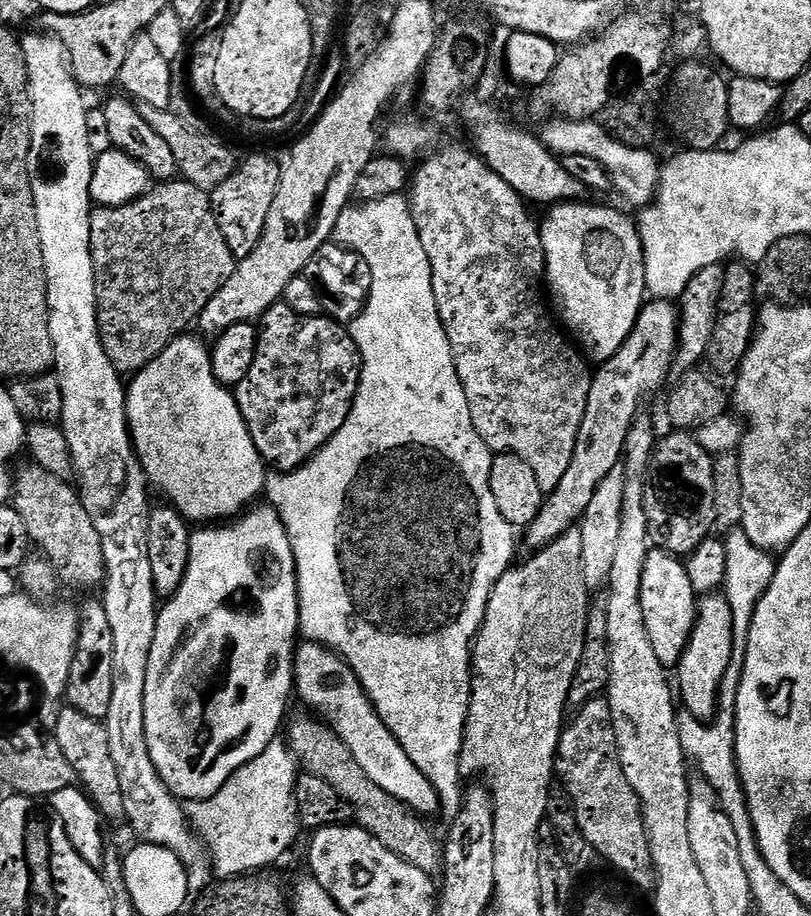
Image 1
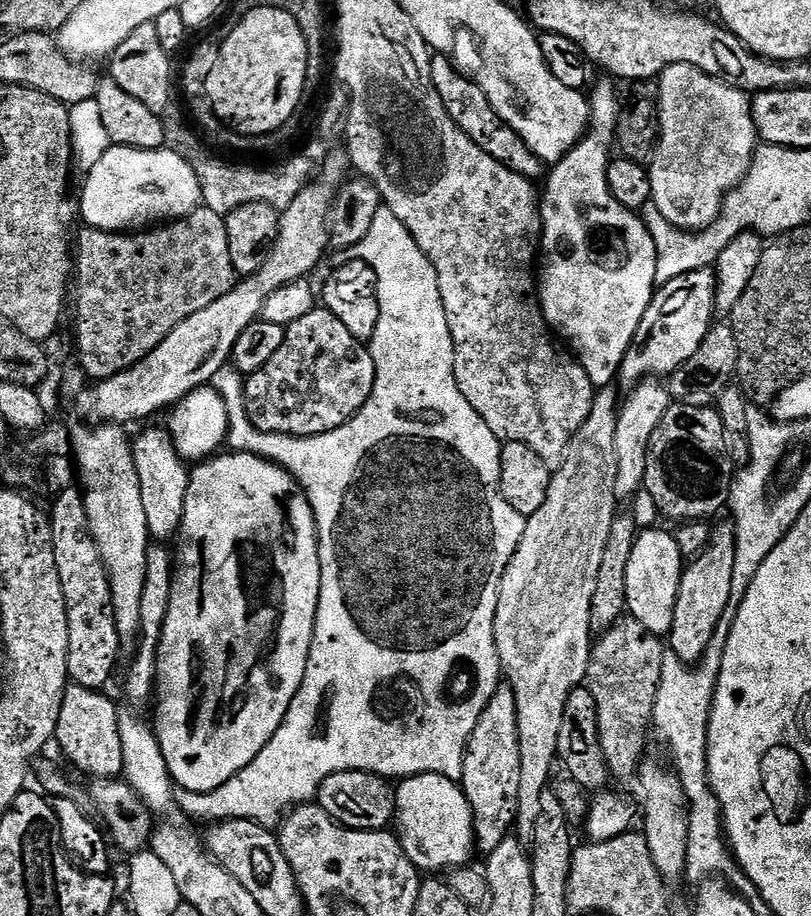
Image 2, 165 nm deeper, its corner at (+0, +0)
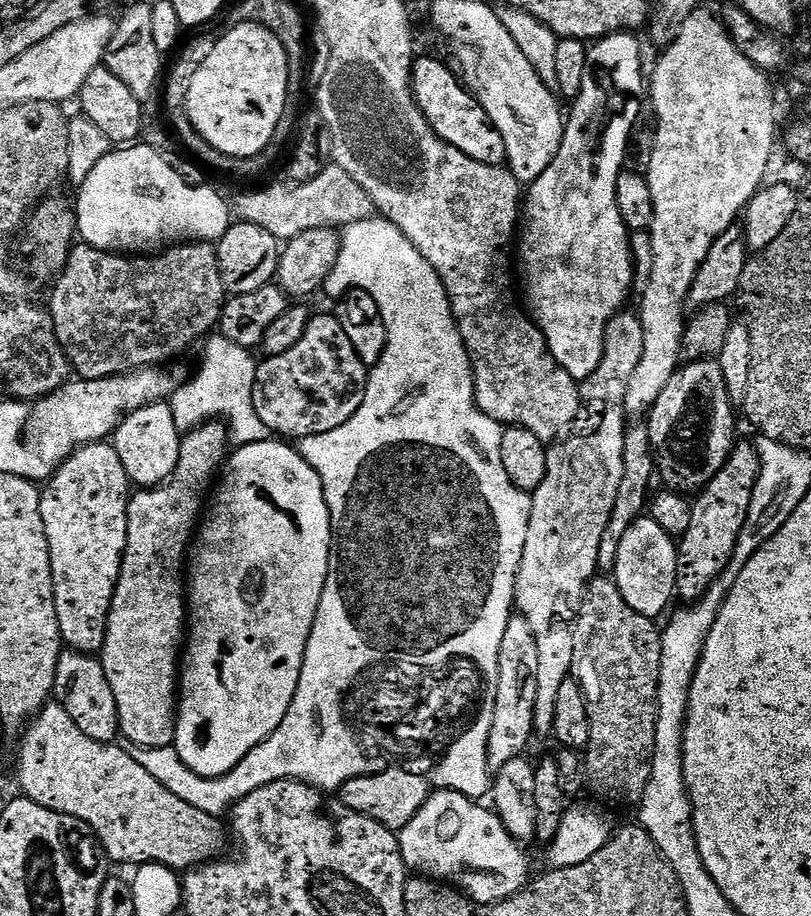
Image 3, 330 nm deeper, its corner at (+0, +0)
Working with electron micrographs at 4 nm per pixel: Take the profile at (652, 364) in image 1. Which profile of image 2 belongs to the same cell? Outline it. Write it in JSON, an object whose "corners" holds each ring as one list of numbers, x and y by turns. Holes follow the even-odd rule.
{"corners":[[712,268,682,274,670,282,659,285,652,293,652,301,646,314,642,314,642,322,634,334,632,345,626,350,620,367,618,384,621,384,624,390,631,390,649,378,667,378,677,372,690,358,694,358,694,350,698,350,702,338,706,338,706,334,712,329,715,304,716,274]]}

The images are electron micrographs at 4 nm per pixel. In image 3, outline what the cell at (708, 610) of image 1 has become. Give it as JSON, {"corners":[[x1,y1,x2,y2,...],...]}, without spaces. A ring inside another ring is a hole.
{"corners":[[737,443,728,461,714,478,692,500,690,530,679,537,676,549,676,596,684,602,701,600,710,586,726,570,736,549,742,526,750,514,754,486,760,477,762,456,752,444]]}

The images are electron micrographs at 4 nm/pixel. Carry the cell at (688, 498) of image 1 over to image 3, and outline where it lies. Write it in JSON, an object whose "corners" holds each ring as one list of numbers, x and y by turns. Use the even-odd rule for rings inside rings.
{"corners":[[715,359,684,364,666,382,666,390,658,394,658,402,647,413,646,425,659,479,664,479,671,491,699,493,722,470,737,439,736,416,732,411,734,405,726,390,726,378,722,378]]}

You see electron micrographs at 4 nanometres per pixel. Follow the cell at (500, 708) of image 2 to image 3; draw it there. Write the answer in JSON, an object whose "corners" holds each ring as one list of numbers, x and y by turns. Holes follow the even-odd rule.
{"corners":[[513,614,508,619,506,634,502,634,502,650,498,650,498,698,494,698,494,726,490,728,488,739,488,767,499,770,506,762,521,759,536,732,534,726,534,706,538,702,538,642,530,622,524,616]]}

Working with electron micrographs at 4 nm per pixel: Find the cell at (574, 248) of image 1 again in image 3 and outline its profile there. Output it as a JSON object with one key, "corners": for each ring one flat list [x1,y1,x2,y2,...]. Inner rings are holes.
{"corners":[[615,32,595,41,588,48,586,78,582,78,582,90,576,95,576,99,571,101,572,113,569,111,564,121,562,146,558,146,558,154,554,158,554,162,550,162,550,166,546,166,546,170,542,170,538,179,527,185,526,195,522,200,522,235,518,240,518,260,519,263,520,260,524,263,524,292,522,288,522,296,523,299,524,296,528,299,526,308,530,313,530,319,539,326,540,333,546,338,548,348,554,354,554,358,560,363,562,370,566,370,566,374,570,374,570,378,574,378,578,382,590,378,590,374,594,374,594,370,598,370,598,362,602,362,604,353,604,335,608,329,608,323,613,320,617,312,627,305,624,303,627,302,628,295,632,292,632,279,636,276,634,240,628,231,626,222,622,222,622,214,618,214,618,198,616,197,618,174,625,167,630,156,632,127,636,119,640,117,640,109,646,100,646,68,644,72,644,64,640,61,640,44,635,40,636,38,631,32]]}

